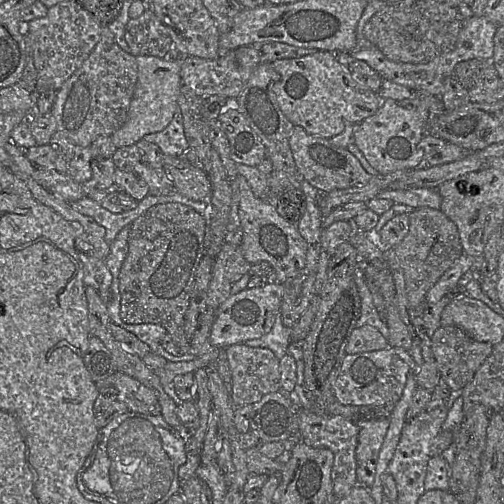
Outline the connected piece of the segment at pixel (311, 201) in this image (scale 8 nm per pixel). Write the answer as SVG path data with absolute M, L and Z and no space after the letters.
M305 179L301 180L300 188L306 197L306 210L297 224L297 229L310 248L310 246L320 244L322 213L319 201L321 192Z

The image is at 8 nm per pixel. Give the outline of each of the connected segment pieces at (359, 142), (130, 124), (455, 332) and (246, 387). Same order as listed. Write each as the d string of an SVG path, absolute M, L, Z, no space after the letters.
M387 98L382 100L376 113L355 125L354 143L380 174L414 169L424 163L421 140L427 132L427 123L428 110L424 103L420 103L416 108L407 109L396 100Z
M156 56L136 57L138 78L125 122L112 135L116 148L136 144L145 135L166 128L172 121L182 86L180 60L166 60Z
M440 326L431 337L441 379L451 390L463 389L491 354L493 345L478 342L456 326Z
M234 344L223 350L231 371L230 398L235 407L252 405L263 396L281 389L280 364L276 355L268 348Z

